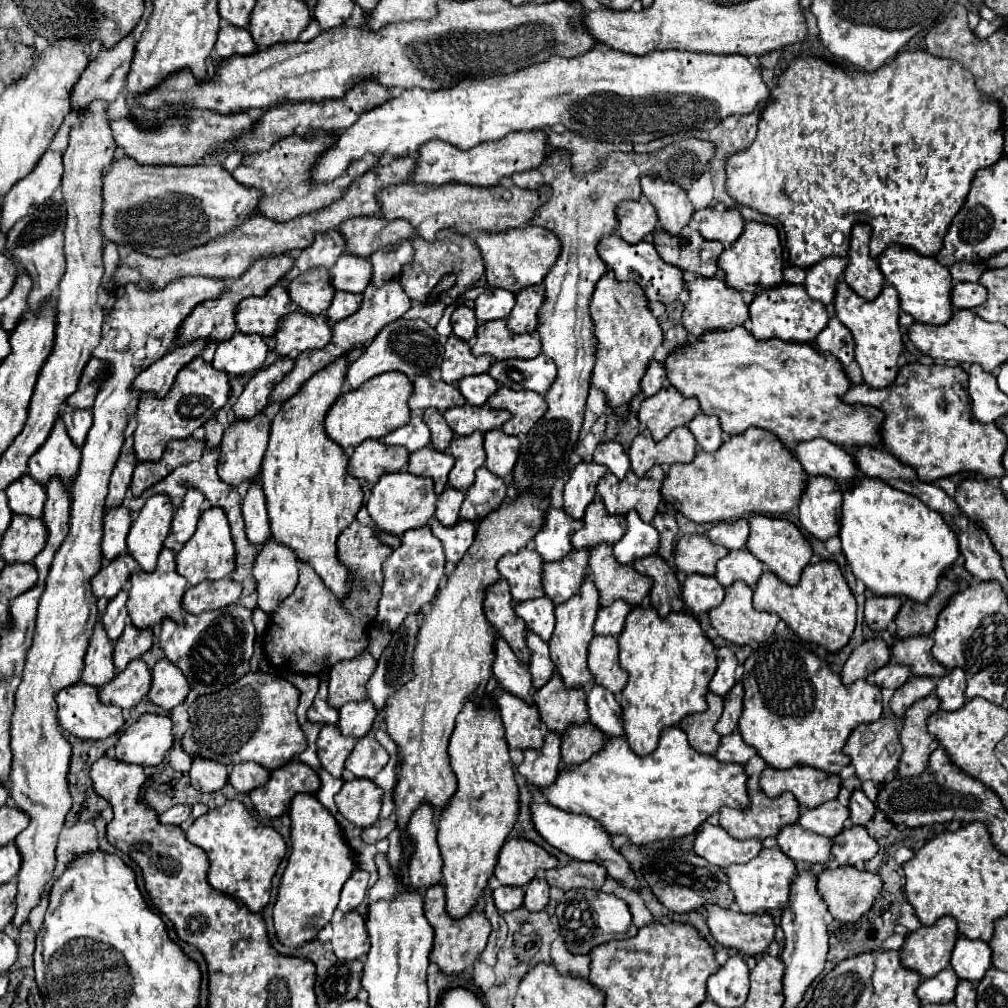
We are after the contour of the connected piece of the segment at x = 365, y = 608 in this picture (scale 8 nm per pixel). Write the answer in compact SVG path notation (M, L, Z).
M354 521L338 537L338 553L340 561L358 579L350 597L340 603L334 593L330 593L330 589L322 585L322 579L314 573L314 569L310 569L310 565L298 563L298 587L286 601L282 601L280 609L274 611L264 635L264 653L268 657L270 651L272 665L290 669L294 673L322 675L328 673L330 667L336 665L336 661L354 659L366 649L366 629L376 617L376 603L382 593L382 563L392 553L392 549L378 539L378 533L376 529L372 529L372 525L362 525L360 521Z

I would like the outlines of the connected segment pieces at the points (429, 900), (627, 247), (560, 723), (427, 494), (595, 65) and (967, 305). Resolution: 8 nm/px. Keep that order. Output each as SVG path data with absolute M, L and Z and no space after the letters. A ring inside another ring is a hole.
M434 885L432 889L426 889L424 893L424 915L434 929L434 947L430 953L430 961L440 967L440 973L458 975L464 969L472 967L474 961L484 951L488 935L490 935L490 921L484 917L484 913L480 909L474 909L464 919L458 919L458 921L450 919L450 915L446 913L446 903L444 903L444 887Z
M608 233L598 241L598 255L602 257L602 261L606 265L610 265L614 269L618 281L636 281L650 301L660 301L660 303L668 305L668 303L676 301L686 289L684 279L682 279L682 269L662 261L658 251L654 249L654 245L648 241L638 241L632 245L632 243L626 243L620 235Z
M558 673L534 693L534 703L548 731L564 733L568 725L588 719L586 691L582 687L566 687Z
M400 471L380 477L380 481L370 491L366 507L374 525L380 531L386 531L390 535L400 535L406 529L428 525L436 509L434 503L436 503L436 493L434 493L434 481L430 481L430 477L414 477L412 473Z
M592 49L578 57L550 57L542 65L530 65L518 73L506 77L488 77L462 81L452 89L426 91L426 89L408 89L402 95L378 105L358 117L358 121L340 131L338 141L328 149L318 165L314 167L312 179L316 183L328 183L340 177L350 161L364 157L366 153L416 153L420 145L432 139L442 139L452 143L458 149L470 149L482 141L496 141L506 137L512 131L534 131L562 123L566 129L602 141L632 141L632 143L650 143L664 135L674 135L680 131L708 129L714 121L722 121L728 115L746 115L752 113L758 103L766 103L770 91L762 81L760 69L754 67L744 55L706 55L690 51L652 51L644 57L626 55L622 51L602 51Z
M954 283L950 301L954 309L974 309L986 301L986 287L978 283Z

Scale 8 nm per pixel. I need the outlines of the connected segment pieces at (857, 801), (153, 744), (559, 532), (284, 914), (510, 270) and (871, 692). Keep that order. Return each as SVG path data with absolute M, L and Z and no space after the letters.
M862 789L852 791L848 809L850 809L850 821L854 825L866 825L866 821L870 821L874 817L874 811L876 811L874 803L864 795Z
M146 713L120 735L116 757L124 763L136 763L142 767L160 765L172 743L174 735L170 717Z
M550 507L546 511L546 521L542 529L534 537L536 551L544 561L558 561L566 557L566 553L572 549L570 535L582 529L582 525L584 525L582 519L572 519L564 509Z
M298 793L290 805L292 819L292 853L280 879L278 901L274 905L276 937L286 947L300 947L316 939L338 905L342 885L354 871L354 853L346 845L336 819L322 807L314 795Z
M518 227L506 231L478 231L474 237L484 265L486 265L486 279L492 287L502 287L512 293L542 283L542 277L554 265L554 257L558 257L558 237L542 227Z
M776 639L776 641L770 641L770 643L762 643L760 649L754 651L754 653L744 661L742 685L744 685L744 711L742 711L740 721L738 721L738 731L740 731L740 735L744 737L744 741L746 741L748 745L752 745L752 747L758 751L758 755L760 755L770 767L774 767L774 769L790 769L790 767L794 767L796 763L804 763L804 765L816 767L816 769L826 771L826 773L840 773L840 769L850 763L850 757L842 753L842 747L844 747L846 739L850 737L850 733L854 731L854 727L860 725L860 723L878 721L880 715L882 715L882 693L880 693L880 687L878 687L878 685L870 685L866 679L858 679L858 681L854 681L852 685L842 685L840 675L832 673L826 661L822 661L818 655L814 655L812 651L808 651L802 643L792 641L792 639Z

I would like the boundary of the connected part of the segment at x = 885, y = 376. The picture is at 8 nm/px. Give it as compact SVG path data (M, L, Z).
M844 281L838 283L834 295L836 319L844 323L856 341L856 361L862 369L864 383L870 387L890 385L898 373L898 357L902 353L902 333L898 327L898 293L892 285L886 285L874 301L866 301L852 291Z

